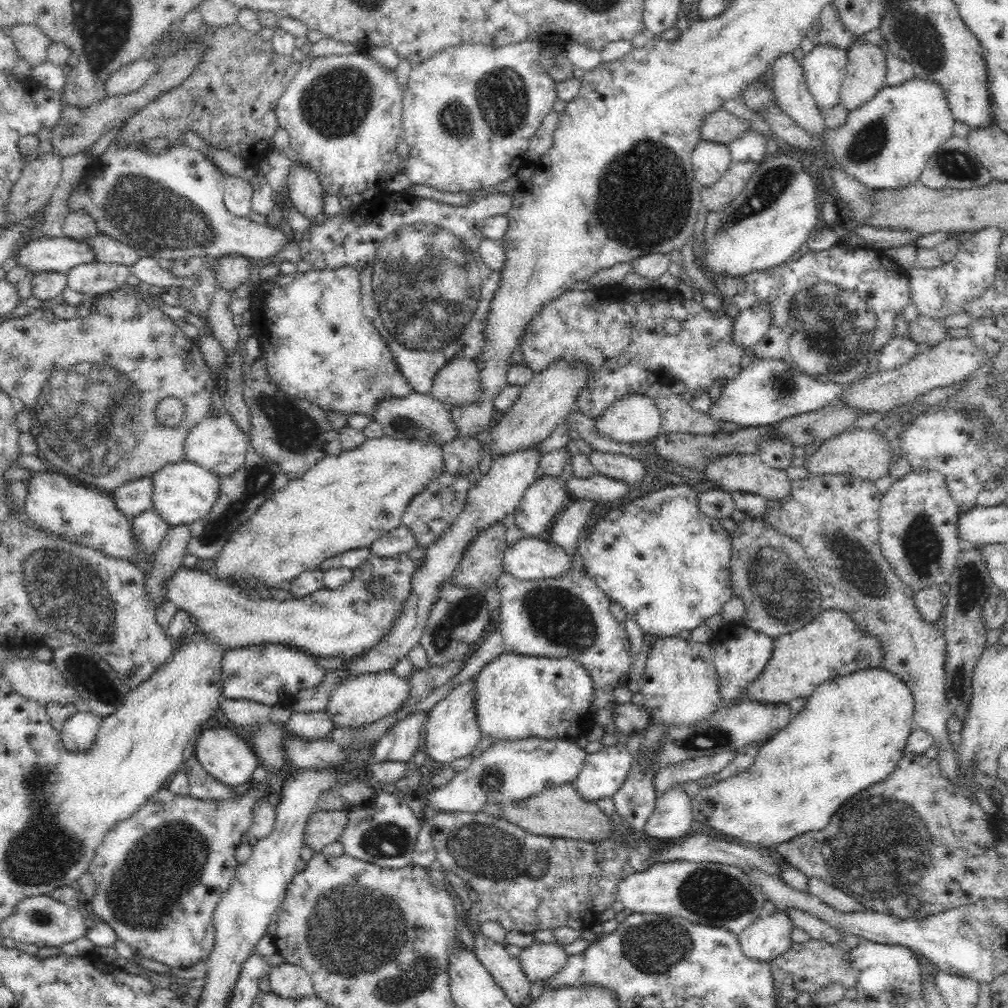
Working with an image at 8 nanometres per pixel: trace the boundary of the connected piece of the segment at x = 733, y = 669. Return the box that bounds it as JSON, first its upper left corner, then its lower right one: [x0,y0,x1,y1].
[711,626,774,704]

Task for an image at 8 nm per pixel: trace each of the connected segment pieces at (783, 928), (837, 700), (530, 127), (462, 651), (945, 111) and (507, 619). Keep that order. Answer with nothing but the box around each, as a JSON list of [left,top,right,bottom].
[[739,907,796,962],[691,667,915,847],[401,40,557,192],[419,577,493,666],[753,77,957,189],[495,567,634,689]]

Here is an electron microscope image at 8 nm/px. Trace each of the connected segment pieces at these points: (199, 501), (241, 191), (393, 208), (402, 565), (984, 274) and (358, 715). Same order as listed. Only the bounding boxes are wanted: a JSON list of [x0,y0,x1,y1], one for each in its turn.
[[152,460,222,527],[224,176,254,217],[298,188,512,394],[164,554,414,660],[906,227,1003,320],[324,671,408,728]]

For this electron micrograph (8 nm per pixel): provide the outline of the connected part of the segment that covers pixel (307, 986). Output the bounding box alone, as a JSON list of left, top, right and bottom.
[268,963,316,1000]

